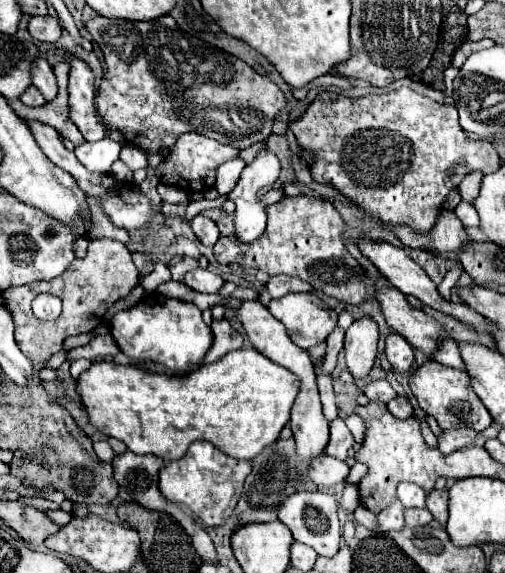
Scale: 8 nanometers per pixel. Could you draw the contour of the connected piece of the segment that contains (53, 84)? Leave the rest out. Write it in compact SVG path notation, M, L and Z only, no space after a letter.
M41 56L31 64L31 84L45 96L45 100L53 100L57 96L57 80L53 68Z

